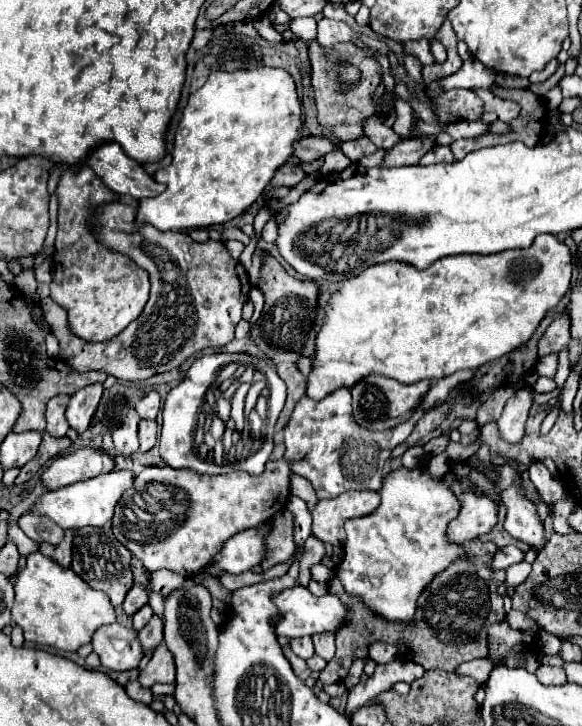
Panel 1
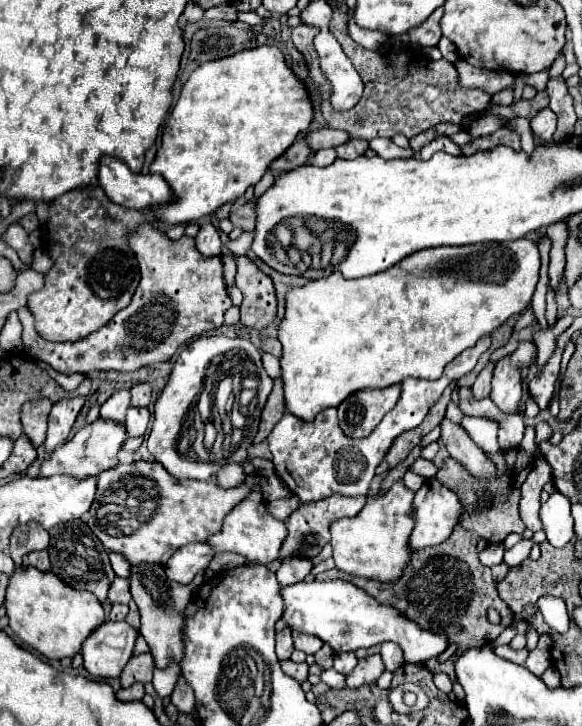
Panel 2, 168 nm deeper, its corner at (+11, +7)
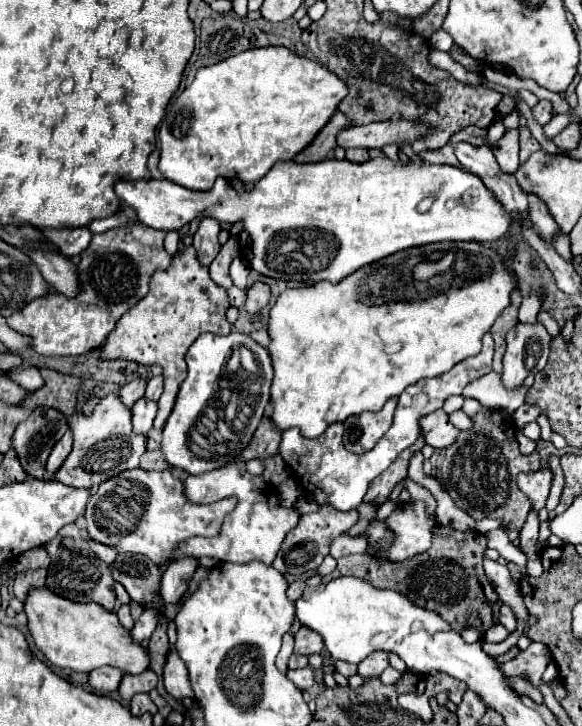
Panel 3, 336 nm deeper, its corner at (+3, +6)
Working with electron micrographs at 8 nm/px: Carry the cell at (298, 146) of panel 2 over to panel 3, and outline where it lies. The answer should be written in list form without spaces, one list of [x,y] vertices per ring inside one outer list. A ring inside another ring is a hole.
[[[336,111],[334,117],[330,119],[330,123],[316,135],[316,139],[312,141],[312,145],[308,145],[304,151],[300,151],[294,161],[296,163],[318,163],[324,161],[336,147],[336,137],[342,129],[350,127],[352,123],[348,123],[346,115],[342,111]]]

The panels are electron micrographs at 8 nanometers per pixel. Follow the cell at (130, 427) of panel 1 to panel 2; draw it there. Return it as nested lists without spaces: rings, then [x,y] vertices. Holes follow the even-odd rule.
[[[118,390],[112,394],[102,406],[100,406],[100,416],[102,418],[112,418],[122,422],[126,418],[126,410],[130,408],[130,394],[128,390]]]

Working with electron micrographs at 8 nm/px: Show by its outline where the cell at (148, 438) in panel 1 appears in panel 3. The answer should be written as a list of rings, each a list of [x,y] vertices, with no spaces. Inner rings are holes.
[[[138,399],[134,405],[132,405],[132,425],[134,425],[134,431],[136,433],[148,433],[152,429],[152,421],[156,417],[156,411],[158,411],[158,405],[150,399]]]

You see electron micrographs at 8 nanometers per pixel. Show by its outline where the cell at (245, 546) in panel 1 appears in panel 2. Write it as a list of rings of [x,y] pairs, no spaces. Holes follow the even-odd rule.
[[[208,542],[188,544],[176,550],[176,554],[166,562],[166,576],[174,582],[190,584],[200,570],[206,570],[210,566],[214,554],[216,552],[212,546],[208,546]]]

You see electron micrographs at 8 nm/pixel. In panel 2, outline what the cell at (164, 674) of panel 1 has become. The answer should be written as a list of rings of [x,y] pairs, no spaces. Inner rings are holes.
[[[150,652],[132,656],[130,662],[126,664],[126,668],[120,674],[122,688],[132,686],[134,682],[144,682],[144,684],[152,682],[152,672],[154,672],[154,662],[152,662],[152,654]]]

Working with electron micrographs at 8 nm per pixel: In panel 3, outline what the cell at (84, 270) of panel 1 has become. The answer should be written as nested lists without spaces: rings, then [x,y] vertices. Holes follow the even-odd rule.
[[[142,223],[94,235],[88,249],[80,255],[78,275],[82,291],[74,299],[60,293],[34,299],[24,309],[10,315],[6,323],[14,331],[28,335],[30,349],[44,357],[76,357],[100,347],[118,319],[148,293],[150,275],[168,269],[172,257],[164,249],[164,235],[164,231],[156,231]]]

